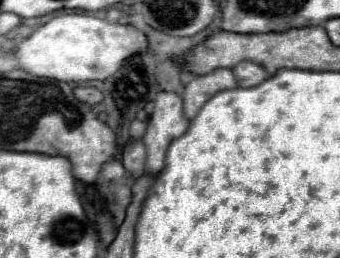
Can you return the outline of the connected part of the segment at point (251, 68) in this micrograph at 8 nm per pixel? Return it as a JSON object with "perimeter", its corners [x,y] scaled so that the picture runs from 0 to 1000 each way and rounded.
{"perimeter":[[[735,236],[700,244],[688,260],[688,291],[694,291],[694,314],[700,314],[706,337],[753,337],[753,329],[765,329],[771,314],[782,314],[794,298],[782,283],[782,267],[771,267],[753,244],[735,244]]]}

